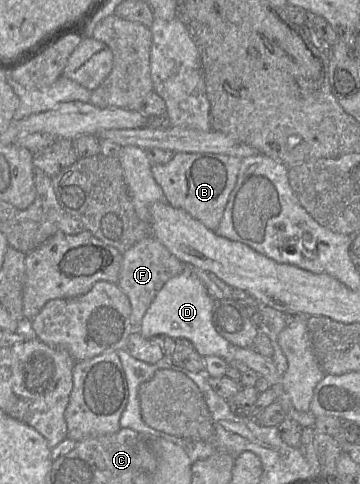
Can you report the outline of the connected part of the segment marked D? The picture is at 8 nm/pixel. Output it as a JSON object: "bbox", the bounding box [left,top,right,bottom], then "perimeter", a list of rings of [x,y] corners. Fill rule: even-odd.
{"bbox":[140,268,294,413],"perimeter":[[[185,268],[185,271],[181,274],[169,279],[157,293],[143,316],[140,334],[146,339],[158,335],[166,335],[174,339],[187,339],[193,343],[202,357],[218,356],[225,359],[227,363],[232,360],[242,361],[259,376],[265,377],[269,381],[270,388],[276,390],[278,394],[276,401],[288,413],[294,406],[289,395],[282,388],[283,374],[278,372],[272,359],[262,356],[251,348],[238,347],[227,341],[216,331],[212,321],[214,300],[214,297],[199,278],[192,271]]]}

